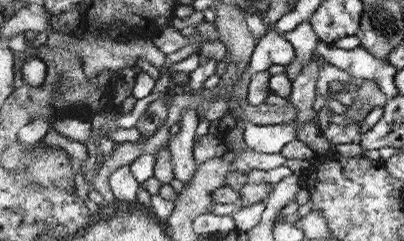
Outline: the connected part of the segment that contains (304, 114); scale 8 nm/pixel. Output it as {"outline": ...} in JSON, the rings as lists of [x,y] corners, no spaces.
{"outline":[[[314,54],[309,64],[305,64],[301,72],[293,79],[291,93],[287,98],[299,110],[297,121],[299,123],[313,123],[319,125],[318,112],[313,107],[317,98],[316,82],[319,78],[319,69],[325,62],[323,56]]]}

